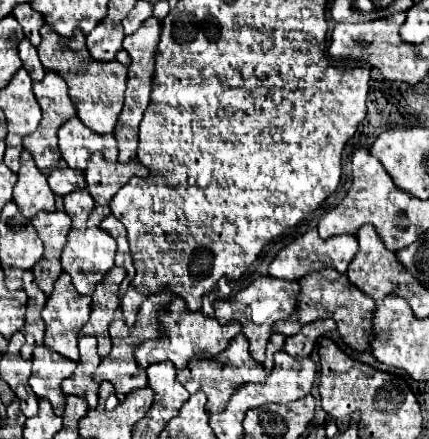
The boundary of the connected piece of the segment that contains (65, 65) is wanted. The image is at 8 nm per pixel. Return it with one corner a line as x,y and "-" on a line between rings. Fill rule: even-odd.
44,25
40,29
40,45
38,45
38,57
40,63
44,65
46,71
54,71
58,73
66,85
68,85
68,95
76,107
76,115
78,119
94,133
104,135
104,133
112,133
114,125
118,121
118,115
122,111
122,103
124,103
124,89
126,89
126,67
118,61
110,61
110,63
100,63
94,61
86,49
86,41
84,35
76,35
76,39
60,39
60,35
56,35
52,31
52,27
-
44,41
50,41
50,47
44,45

